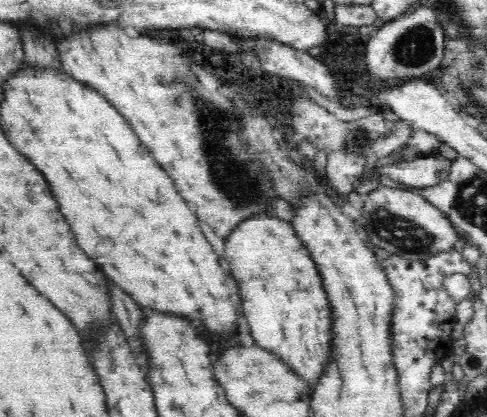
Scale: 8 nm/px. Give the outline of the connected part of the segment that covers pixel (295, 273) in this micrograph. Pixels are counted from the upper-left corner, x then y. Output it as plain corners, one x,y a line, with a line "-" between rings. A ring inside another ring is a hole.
258,218
240,224
240,228
232,232
232,238
228,238
226,244
224,264
232,268
236,280
242,286
244,312
250,322
255,344
270,355
274,355
290,372
306,382
312,397
328,366
334,362
335,344
334,308
332,302
328,300
318,264
312,260
310,248
290,222
278,218

